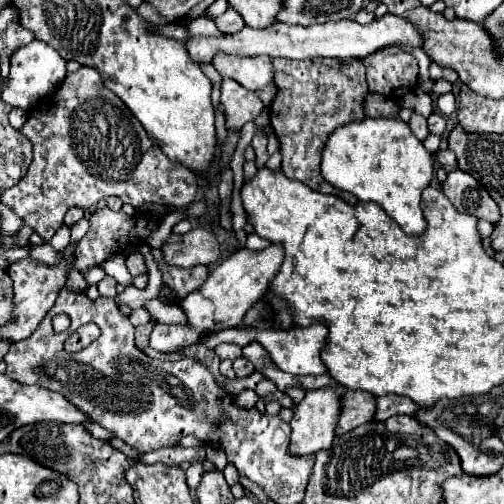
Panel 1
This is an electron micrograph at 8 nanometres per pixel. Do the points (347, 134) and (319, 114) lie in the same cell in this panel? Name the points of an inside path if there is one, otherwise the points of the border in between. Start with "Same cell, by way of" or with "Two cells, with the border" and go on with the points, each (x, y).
Two cells, with the border (359, 202), (355, 195), (331, 186), (322, 177), (320, 167), (321, 154), (328, 137), (338, 127), (352, 123), (352, 121), (364, 120), (367, 116)

